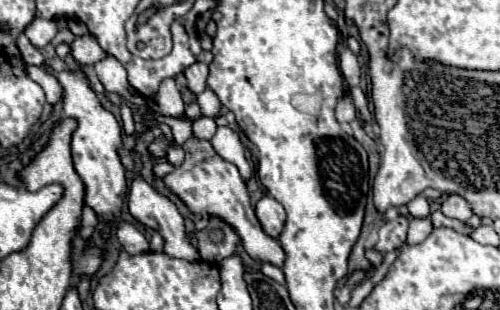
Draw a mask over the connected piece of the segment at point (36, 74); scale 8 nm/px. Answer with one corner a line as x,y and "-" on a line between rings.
27,67
27,73
29,73
29,77
33,79
33,81
37,81
41,87
43,87
43,91
45,91
45,95
47,95
47,103
49,105
57,105
59,103
59,99
61,99
61,91
63,91
63,87
61,87
61,83
57,81
57,77
55,75
49,75
45,69
41,69
41,67

